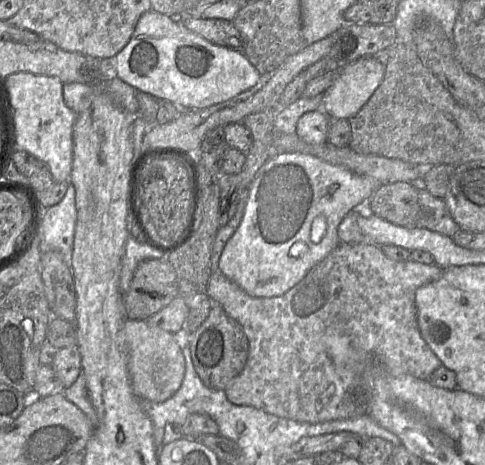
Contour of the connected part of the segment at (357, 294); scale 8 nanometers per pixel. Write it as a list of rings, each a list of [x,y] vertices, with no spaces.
[[[372,241],[340,243],[313,266],[298,284],[278,297],[250,296],[220,270],[213,272],[205,293],[242,326],[249,342],[244,369],[225,388],[227,399],[238,406],[252,406],[279,417],[308,423],[368,415],[369,398],[358,379],[358,364],[355,367],[337,367],[323,343],[325,331],[328,328],[340,328],[363,357],[385,365],[389,374],[409,374],[428,379],[442,362],[421,335],[415,293],[419,287],[438,280],[442,273],[443,268],[435,263],[390,259]]]

